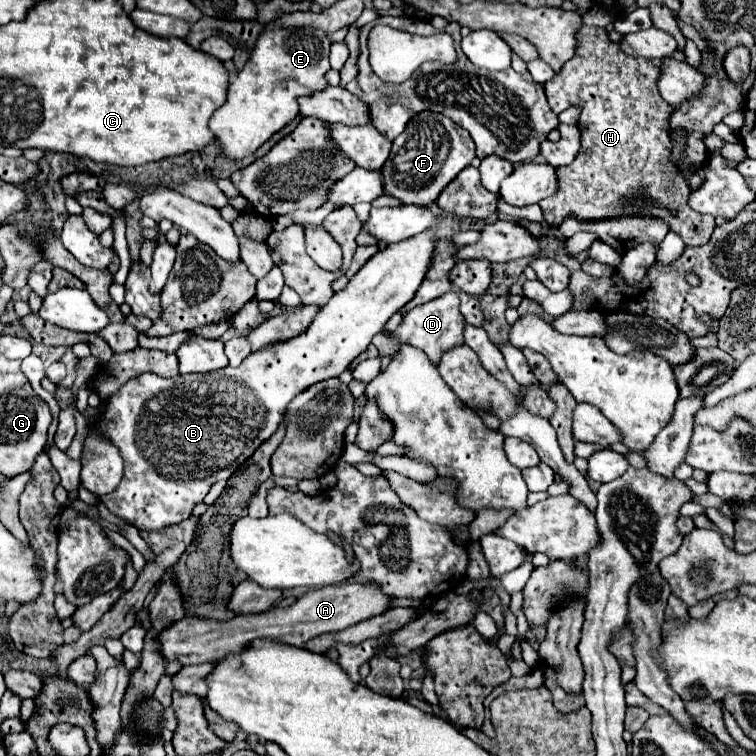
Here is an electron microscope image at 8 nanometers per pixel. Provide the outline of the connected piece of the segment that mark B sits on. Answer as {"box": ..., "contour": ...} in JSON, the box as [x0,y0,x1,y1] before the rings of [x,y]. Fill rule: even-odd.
{"box":[97,230,435,530],"contour":[[[423,230],[413,238],[381,248],[341,292],[335,292],[333,298],[319,308],[307,332],[249,354],[237,368],[227,366],[209,374],[179,374],[177,378],[161,378],[147,372],[125,382],[123,388],[107,400],[103,414],[97,418],[97,426],[105,430],[125,460],[121,484],[111,494],[101,496],[101,502],[115,516],[139,530],[161,530],[189,518],[195,504],[203,502],[209,488],[217,480],[227,480],[257,450],[257,446],[277,430],[293,396],[315,382],[345,372],[371,344],[373,336],[383,330],[387,320],[415,296],[433,262],[435,244],[435,230]]]}

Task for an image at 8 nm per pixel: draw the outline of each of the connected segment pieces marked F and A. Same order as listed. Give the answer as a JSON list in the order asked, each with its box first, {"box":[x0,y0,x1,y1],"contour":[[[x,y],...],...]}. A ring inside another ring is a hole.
[{"box":[383,112,475,206],"contour":[[[419,112],[415,120],[393,140],[391,154],[383,166],[385,194],[397,198],[401,204],[429,206],[441,190],[475,158],[475,142],[465,128],[439,112]]]},{"box":[157,584,389,666],"contour":[[[359,584],[325,586],[325,588],[309,590],[293,606],[271,608],[261,614],[241,614],[225,622],[205,622],[205,618],[185,616],[173,622],[173,626],[161,630],[161,634],[157,636],[157,644],[167,664],[179,660],[183,666],[215,662],[231,652],[241,652],[255,638],[275,638],[291,646],[305,646],[305,642],[321,634],[339,632],[361,620],[383,614],[387,610],[387,602],[389,596],[385,596],[377,586],[359,586]]]}]

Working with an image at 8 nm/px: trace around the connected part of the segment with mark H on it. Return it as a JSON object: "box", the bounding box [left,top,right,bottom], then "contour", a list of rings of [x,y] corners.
{"box":[541,26,716,246],"contour":[[[581,26],[579,32],[577,32],[577,50],[575,50],[575,56],[565,62],[565,66],[561,68],[561,72],[551,78],[549,82],[545,82],[545,94],[547,94],[547,100],[549,100],[549,106],[555,114],[560,114],[571,105],[579,106],[581,108],[581,116],[579,116],[579,130],[581,130],[581,150],[577,154],[577,158],[569,164],[569,166],[563,166],[559,168],[559,190],[557,194],[553,194],[551,198],[545,198],[541,200],[541,210],[543,210],[543,218],[549,226],[561,226],[563,218],[569,216],[569,214],[575,214],[577,218],[583,218],[583,220],[597,220],[597,218],[617,218],[617,216],[625,216],[625,214],[647,214],[647,216],[659,216],[663,220],[667,220],[669,228],[673,232],[677,232],[685,246],[701,246],[701,244],[707,244],[713,230],[715,230],[716,223],[715,217],[710,215],[697,214],[693,208],[689,208],[687,204],[687,196],[691,192],[691,188],[687,186],[685,178],[681,178],[681,174],[673,174],[673,168],[669,164],[669,130],[667,130],[667,124],[669,124],[669,116],[673,112],[673,108],[659,96],[659,90],[657,90],[657,78],[659,78],[659,62],[661,60],[645,60],[645,58],[631,58],[627,54],[623,54],[619,50],[619,44],[611,42],[605,28],[597,28],[597,26]]]}

